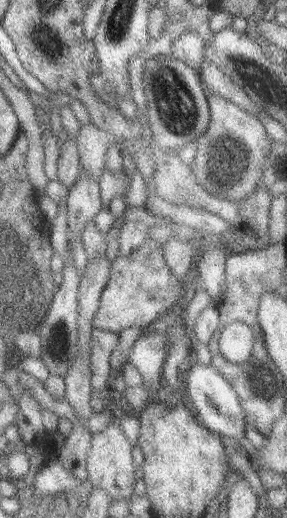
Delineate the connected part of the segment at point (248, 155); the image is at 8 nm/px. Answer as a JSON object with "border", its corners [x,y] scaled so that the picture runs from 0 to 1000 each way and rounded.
{"border":[[[732,180],[721,203],[728,241],[714,247],[714,257],[679,268],[679,342],[714,369],[763,373],[770,384],[847,384],[902,357],[909,324],[944,268],[899,228],[854,218],[815,199]]]}

